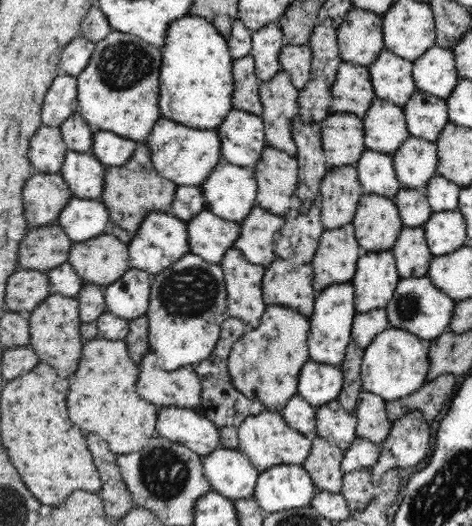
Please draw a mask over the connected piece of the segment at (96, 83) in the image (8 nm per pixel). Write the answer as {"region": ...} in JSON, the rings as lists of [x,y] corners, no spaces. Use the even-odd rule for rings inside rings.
{"region":[[[112,30],[102,41],[95,43],[90,63],[78,75],[78,111],[95,130],[111,131],[135,142],[146,142],[152,128],[162,117],[159,106],[161,48],[146,43],[132,34]]]}

